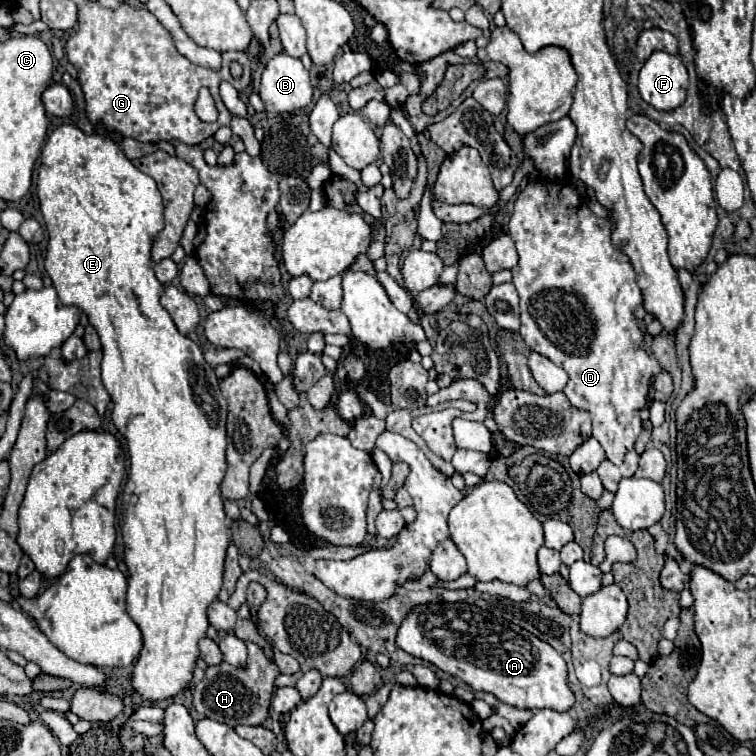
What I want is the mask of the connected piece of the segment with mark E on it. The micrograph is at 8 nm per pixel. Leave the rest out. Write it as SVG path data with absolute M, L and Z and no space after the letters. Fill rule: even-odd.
M61 124L53 130L49 136L43 152L41 152L41 164L39 176L37 176L37 196L41 204L41 214L47 226L49 244L47 244L47 256L45 256L45 270L53 280L53 286L59 292L59 300L65 306L77 306L83 310L89 318L89 324L97 330L101 344L103 344L103 362L101 362L101 376L103 384L115 404L111 420L117 428L117 432L125 438L127 450L129 450L129 476L123 488L123 510L121 510L121 536L125 542L125 564L129 570L129 590L127 590L127 612L133 618L133 622L139 626L143 634L143 648L137 658L137 664L133 668L133 688L147 700L165 700L179 694L185 686L189 686L195 658L199 656L197 642L205 636L205 630L209 626L207 622L207 606L217 598L223 582L223 562L225 562L225 550L229 546L229 534L225 526L225 512L223 512L223 498L219 484L225 476L225 420L227 420L227 402L219 390L219 380L211 366L203 360L201 348L189 340L187 336L181 336L175 328L169 312L159 304L159 296L163 292L163 284L153 274L153 262L151 262L151 246L153 238L163 230L163 200L157 190L157 184L151 176L143 174L133 166L133 162L125 156L123 148L113 142L107 136L99 134L85 134L75 124Z

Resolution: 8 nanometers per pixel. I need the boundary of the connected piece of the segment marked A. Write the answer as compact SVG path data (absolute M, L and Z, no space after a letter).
M429 602L413 606L397 630L395 644L407 654L461 678L473 690L491 692L501 702L517 708L555 708L563 712L575 702L567 686L567 664L555 648L521 626L495 618L473 604Z

